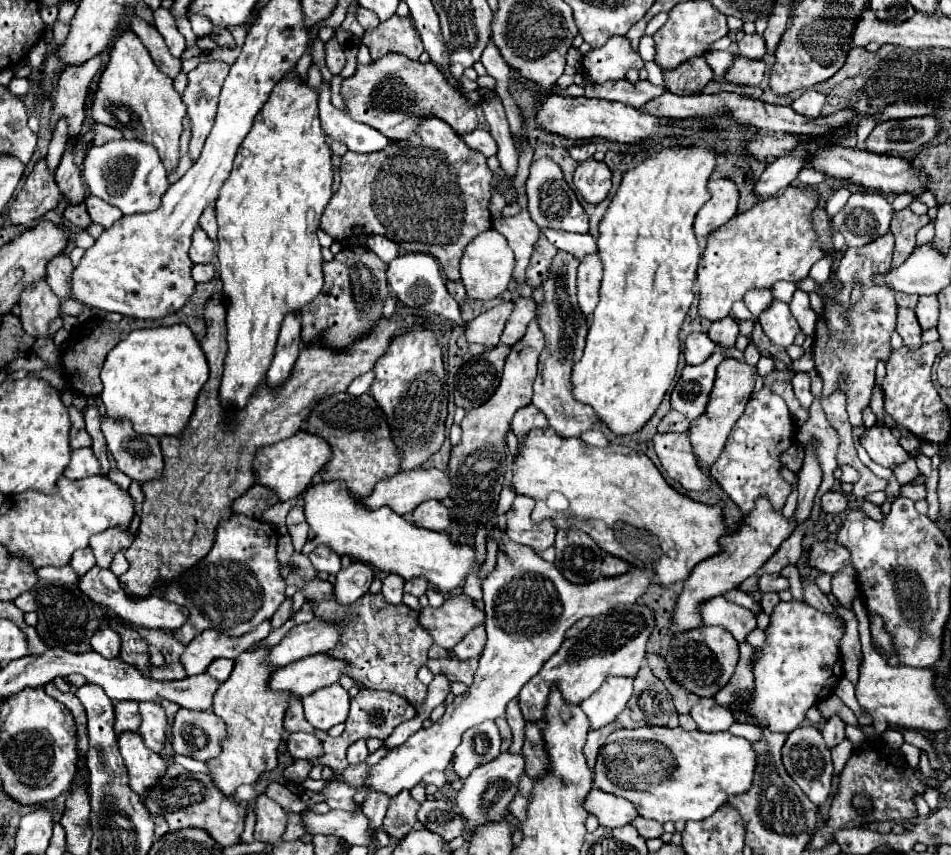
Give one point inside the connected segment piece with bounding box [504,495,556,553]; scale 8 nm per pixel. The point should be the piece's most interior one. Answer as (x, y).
(519, 527)

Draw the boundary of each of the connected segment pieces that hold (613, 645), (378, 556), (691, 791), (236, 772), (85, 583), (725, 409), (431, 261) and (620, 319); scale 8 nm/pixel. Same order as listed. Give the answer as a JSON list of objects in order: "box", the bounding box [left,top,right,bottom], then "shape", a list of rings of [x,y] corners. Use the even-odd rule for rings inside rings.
[{"box":[518,603,656,723],"shape":[[[644,603],[618,605],[612,607],[610,613],[594,617],[586,631],[580,631],[576,637],[564,639],[562,647],[546,661],[542,671],[534,679],[530,679],[526,687],[522,687],[518,699],[524,719],[526,721],[534,719],[542,723],[544,719],[542,709],[546,707],[546,699],[554,683],[558,683],[558,689],[562,691],[568,703],[580,703],[586,697],[590,697],[610,675],[634,677],[642,665],[642,659],[646,657],[646,645],[654,627],[656,627],[654,609],[650,609]]]},{"box":[302,483,476,593],"shape":[[[318,483],[316,487],[308,487],[304,501],[306,521],[310,529],[316,531],[316,539],[302,547],[304,555],[310,555],[318,545],[328,545],[338,555],[350,555],[384,575],[394,573],[404,579],[426,577],[428,583],[442,593],[452,593],[470,573],[476,571],[476,549],[472,545],[458,545],[446,533],[414,527],[406,517],[394,515],[388,507],[366,511],[366,507],[342,487],[342,483]]]},{"box":[584,727,752,829],"shape":[[[682,727],[616,729],[606,739],[596,759],[594,785],[600,791],[596,787],[590,789],[584,799],[584,809],[594,815],[602,827],[612,829],[628,825],[634,815],[660,823],[702,821],[724,805],[728,797],[746,791],[752,783],[752,775],[752,743],[730,731],[704,733],[700,729],[684,731]]]},{"box":[206,647,290,795],"shape":[[[262,647],[252,653],[240,653],[236,657],[232,675],[214,693],[212,711],[226,723],[226,739],[220,741],[222,753],[218,755],[218,761],[210,759],[206,765],[214,785],[224,795],[236,795],[240,785],[254,783],[262,773],[272,771],[278,765],[276,749],[284,735],[282,719],[286,713],[286,699],[290,699],[290,695],[278,695],[266,687],[266,675],[276,669],[258,665],[258,657],[262,659],[266,651],[270,651],[270,647]]]},{"box":[78,567,186,631],"shape":[[[92,567],[92,571],[88,571],[86,575],[80,577],[78,587],[80,587],[80,591],[86,593],[94,603],[106,607],[108,611],[112,611],[114,615],[126,619],[126,623],[136,625],[136,627],[150,627],[150,629],[174,631],[178,625],[182,625],[182,623],[186,621],[186,611],[182,611],[182,607],[178,607],[176,603],[166,603],[166,601],[158,599],[156,595],[148,595],[148,597],[132,597],[132,595],[128,595],[128,593],[120,587],[118,577],[116,577],[110,569]]]},{"box":[688,359,756,469],"shape":[[[724,359],[718,365],[706,411],[696,421],[692,421],[690,429],[688,429],[688,439],[690,439],[692,451],[702,469],[712,467],[716,463],[716,459],[720,457],[734,423],[738,421],[738,417],[742,415],[742,411],[746,407],[746,399],[750,399],[750,395],[754,391],[754,381],[756,381],[756,367],[750,367],[738,359]]]},{"box":[386,253,467,328],"shape":[[[404,253],[404,255],[396,257],[394,261],[390,261],[386,275],[388,275],[388,283],[392,287],[392,293],[404,305],[426,311],[426,313],[442,315],[444,319],[448,319],[448,321],[464,328],[466,327],[467,323],[462,321],[462,315],[460,315],[460,307],[454,301],[454,297],[448,293],[446,285],[444,285],[444,279],[442,279],[442,273],[440,273],[440,265],[432,255]]]},{"box":[570,145,716,435],"shape":[[[712,145],[666,147],[632,167],[622,177],[622,183],[600,221],[598,253],[604,265],[600,303],[594,309],[586,349],[582,359],[574,365],[570,383],[574,399],[590,405],[600,423],[614,435],[632,435],[640,431],[656,413],[676,375],[680,355],[678,333],[694,301],[692,287],[700,261],[700,247],[692,223],[698,209],[710,199],[706,185],[714,167],[716,153]]]}]

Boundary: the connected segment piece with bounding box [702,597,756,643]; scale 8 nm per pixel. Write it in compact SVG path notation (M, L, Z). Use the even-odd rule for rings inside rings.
M724 597L702 603L704 625L720 625L734 635L736 641L746 641L748 633L756 629L756 615L736 603L726 601Z

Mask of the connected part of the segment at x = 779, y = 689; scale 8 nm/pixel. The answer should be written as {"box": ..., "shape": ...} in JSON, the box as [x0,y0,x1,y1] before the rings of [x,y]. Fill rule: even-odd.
{"box":[740,601,844,733],"shape":[[[798,601],[778,603],[770,619],[768,643],[762,647],[762,659],[754,663],[756,693],[748,703],[748,711],[740,713],[740,719],[766,721],[770,731],[790,733],[804,723],[806,711],[826,699],[842,679],[838,647],[844,635],[844,621],[834,615],[822,615],[808,603]]]}

